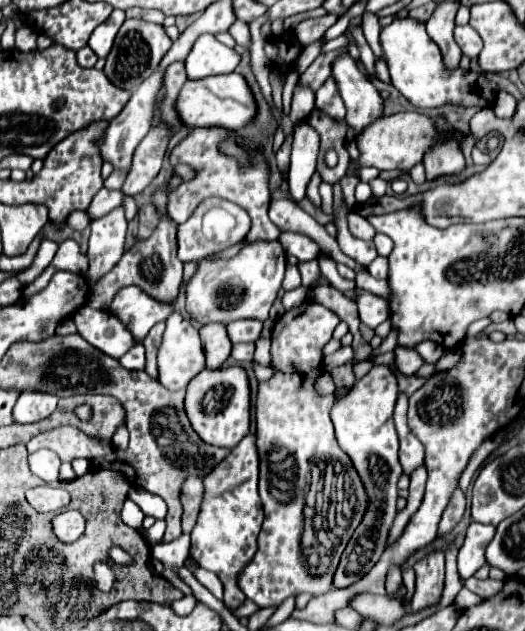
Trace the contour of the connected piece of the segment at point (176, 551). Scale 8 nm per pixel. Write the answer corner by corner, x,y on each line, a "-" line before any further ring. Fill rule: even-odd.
183,533
179,539
171,541
171,543
159,543
151,547
153,557
163,565
163,577
175,585
177,589
183,591
183,595
193,595
191,587
179,577
179,569
185,567
187,555
189,555
189,535

